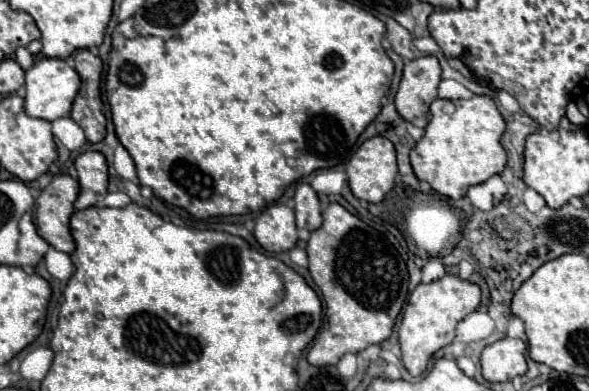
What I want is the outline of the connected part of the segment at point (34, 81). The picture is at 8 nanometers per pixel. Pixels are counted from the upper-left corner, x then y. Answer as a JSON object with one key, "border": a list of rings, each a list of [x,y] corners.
{"border":[[[38,59],[28,71],[26,71],[26,97],[24,97],[24,111],[30,117],[38,117],[38,119],[46,119],[46,121],[54,121],[60,117],[70,115],[72,109],[72,101],[78,93],[80,87],[80,77],[74,71],[74,67],[70,67],[64,59]]]}

